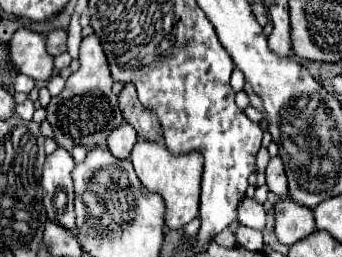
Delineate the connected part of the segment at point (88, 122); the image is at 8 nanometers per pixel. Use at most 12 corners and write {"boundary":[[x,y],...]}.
{"boundary":[[98,36],[46,108],[62,148],[92,150],[124,122]]}

